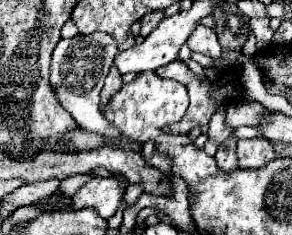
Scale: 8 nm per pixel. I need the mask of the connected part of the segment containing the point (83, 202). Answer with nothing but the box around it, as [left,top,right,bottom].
[72,176,124,218]

